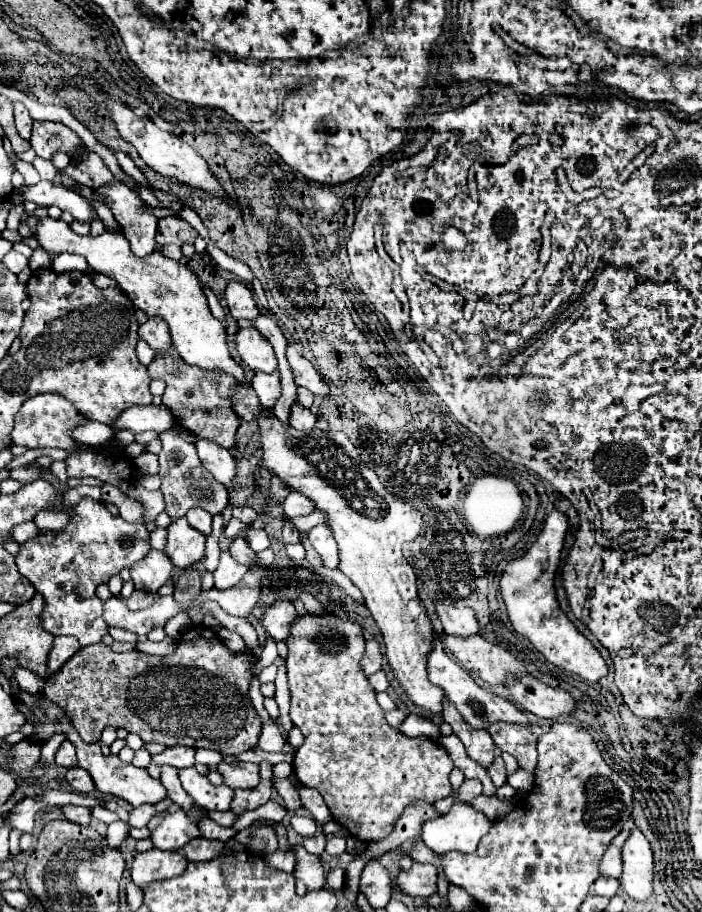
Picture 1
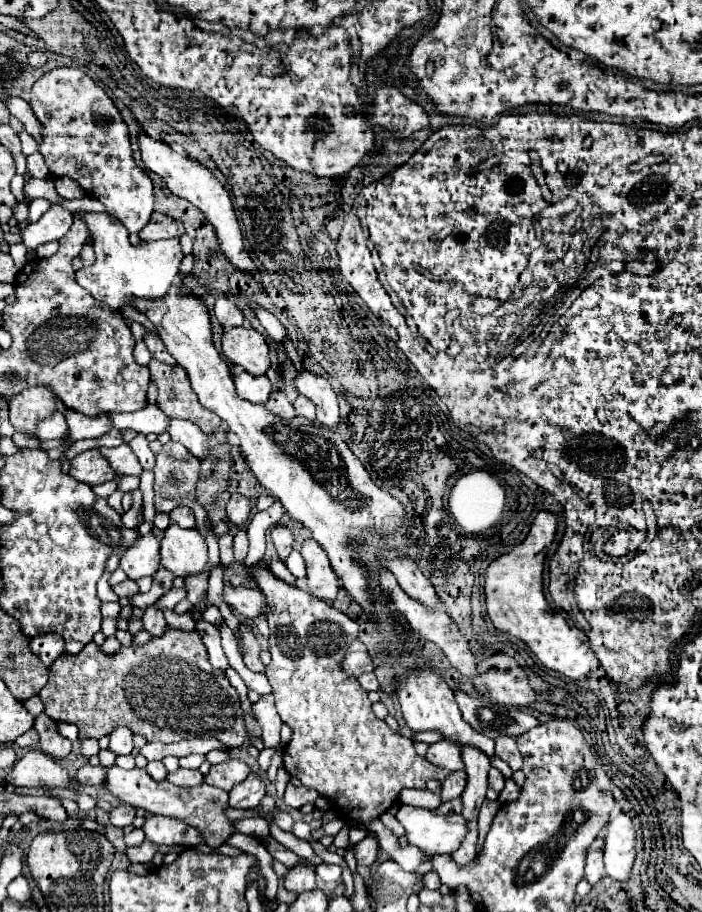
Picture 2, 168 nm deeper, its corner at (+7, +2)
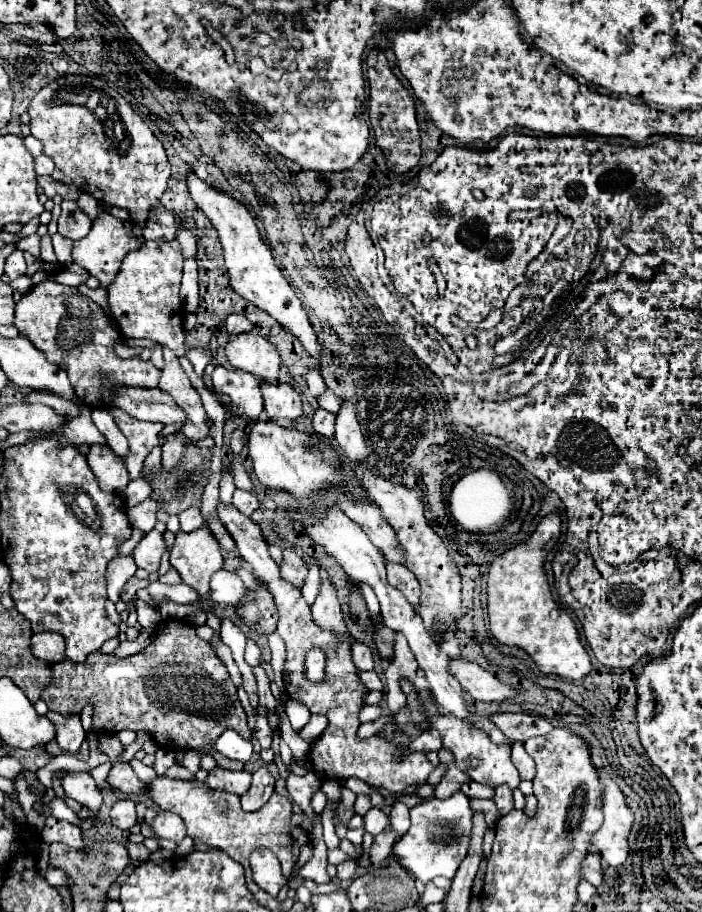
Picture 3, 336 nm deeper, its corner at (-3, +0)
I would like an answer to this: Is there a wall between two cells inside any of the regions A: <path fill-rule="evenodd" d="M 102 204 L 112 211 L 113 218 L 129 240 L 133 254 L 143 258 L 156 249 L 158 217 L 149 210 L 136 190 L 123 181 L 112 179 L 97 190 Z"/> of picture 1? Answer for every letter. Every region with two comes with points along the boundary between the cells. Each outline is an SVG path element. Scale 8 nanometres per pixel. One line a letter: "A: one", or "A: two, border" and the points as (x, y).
A: one

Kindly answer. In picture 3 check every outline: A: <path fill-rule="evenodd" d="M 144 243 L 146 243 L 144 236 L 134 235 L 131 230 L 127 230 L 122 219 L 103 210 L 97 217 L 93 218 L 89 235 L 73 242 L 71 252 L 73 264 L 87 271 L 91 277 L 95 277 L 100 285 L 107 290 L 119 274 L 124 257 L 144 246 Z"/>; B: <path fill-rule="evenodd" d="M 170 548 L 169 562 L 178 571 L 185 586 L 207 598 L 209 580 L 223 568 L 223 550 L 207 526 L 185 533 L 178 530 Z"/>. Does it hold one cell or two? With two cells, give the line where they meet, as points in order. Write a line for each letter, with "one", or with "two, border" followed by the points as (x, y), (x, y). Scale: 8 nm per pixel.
A: one
B: one

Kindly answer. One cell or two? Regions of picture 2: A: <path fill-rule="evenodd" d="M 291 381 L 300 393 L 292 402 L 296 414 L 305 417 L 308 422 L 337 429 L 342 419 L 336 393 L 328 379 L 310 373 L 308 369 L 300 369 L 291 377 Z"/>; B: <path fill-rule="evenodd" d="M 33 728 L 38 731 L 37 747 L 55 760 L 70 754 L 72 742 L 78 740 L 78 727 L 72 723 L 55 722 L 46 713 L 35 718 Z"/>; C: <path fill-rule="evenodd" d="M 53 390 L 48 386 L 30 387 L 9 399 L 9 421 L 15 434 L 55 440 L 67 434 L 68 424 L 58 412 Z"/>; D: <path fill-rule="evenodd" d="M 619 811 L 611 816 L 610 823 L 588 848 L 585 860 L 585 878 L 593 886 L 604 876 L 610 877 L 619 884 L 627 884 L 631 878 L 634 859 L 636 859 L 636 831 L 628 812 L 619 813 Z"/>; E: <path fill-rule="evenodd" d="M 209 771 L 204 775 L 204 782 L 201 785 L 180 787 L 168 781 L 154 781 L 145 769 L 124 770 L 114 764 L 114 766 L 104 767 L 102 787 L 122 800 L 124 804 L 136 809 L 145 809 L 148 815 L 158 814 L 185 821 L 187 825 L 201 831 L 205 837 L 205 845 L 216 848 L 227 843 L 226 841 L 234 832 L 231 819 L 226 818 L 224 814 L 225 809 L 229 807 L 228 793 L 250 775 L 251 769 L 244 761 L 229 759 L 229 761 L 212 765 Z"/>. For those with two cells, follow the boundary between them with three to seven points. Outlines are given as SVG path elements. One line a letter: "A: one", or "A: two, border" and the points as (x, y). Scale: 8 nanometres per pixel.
A: two, border (300, 394), (305, 396), (314, 405), (316, 421)
B: two, border (57, 722), (57, 731), (71, 742)
C: two, border (57, 412), (50, 414), (37, 426), (37, 437)
D: two, border (600, 834), (604, 840), (602, 859), (605, 875)
E: two, border (203, 782), (218, 786), (227, 793)

